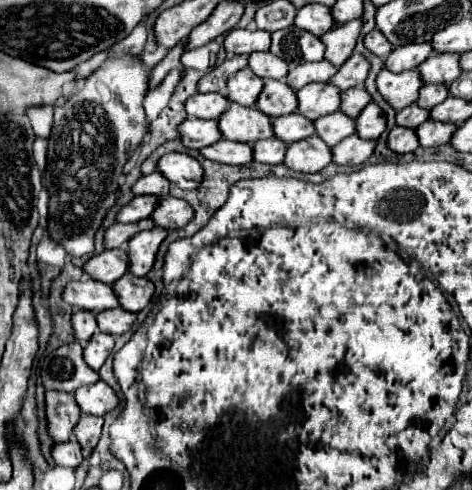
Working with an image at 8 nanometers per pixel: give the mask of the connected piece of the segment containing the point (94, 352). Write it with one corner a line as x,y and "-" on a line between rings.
100,331
94,333
94,337
90,339
88,347
84,349
86,363
88,363
94,371
98,371
98,369
104,365
106,357
112,353
112,349
114,349
114,337
112,337
112,335
100,333

